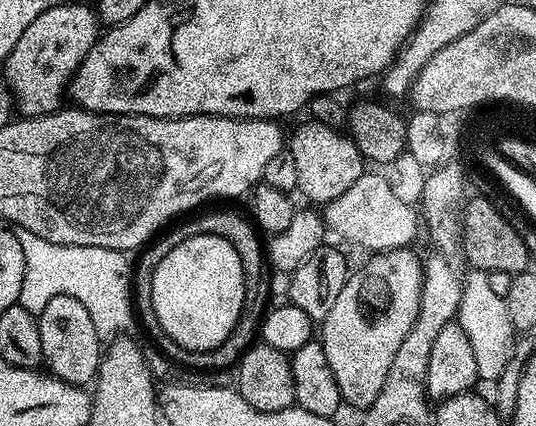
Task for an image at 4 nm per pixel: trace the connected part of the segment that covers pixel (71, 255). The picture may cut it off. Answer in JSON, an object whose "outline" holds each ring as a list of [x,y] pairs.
{"outline":[[[16,229],[19,246],[23,246],[25,273],[19,303],[28,312],[39,314],[50,295],[79,298],[95,322],[95,330],[102,338],[117,338],[128,333],[135,321],[135,297],[131,287],[131,260],[124,252],[99,246],[71,246],[47,242],[31,230]]]}

